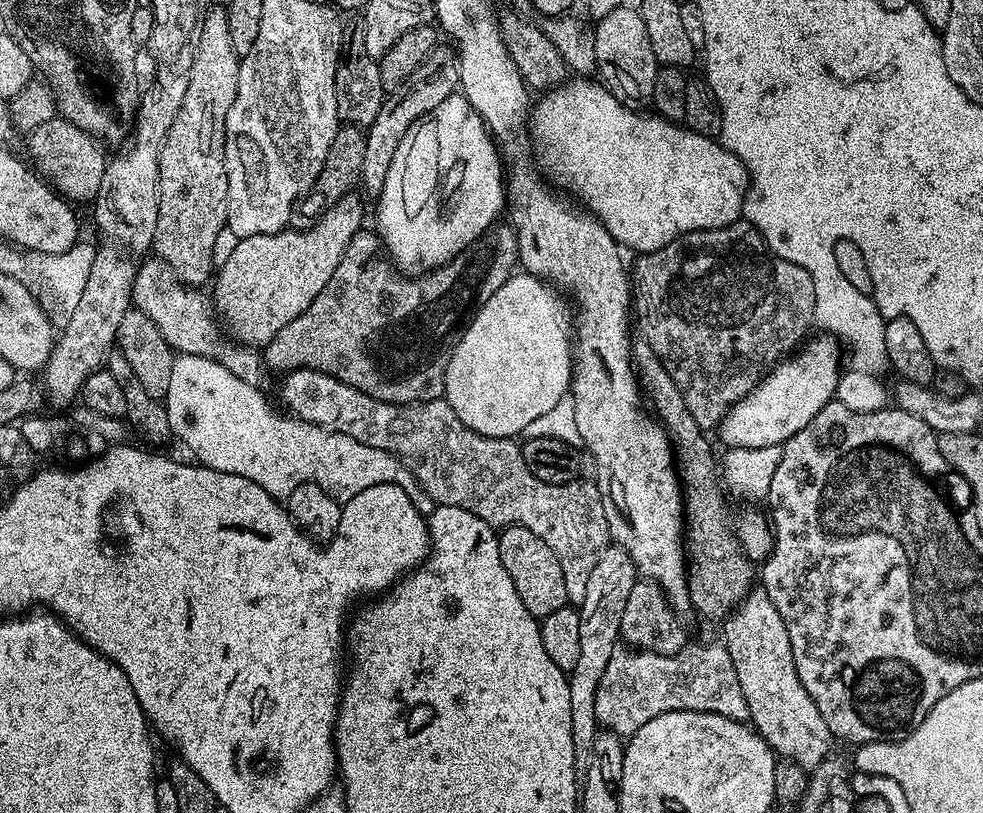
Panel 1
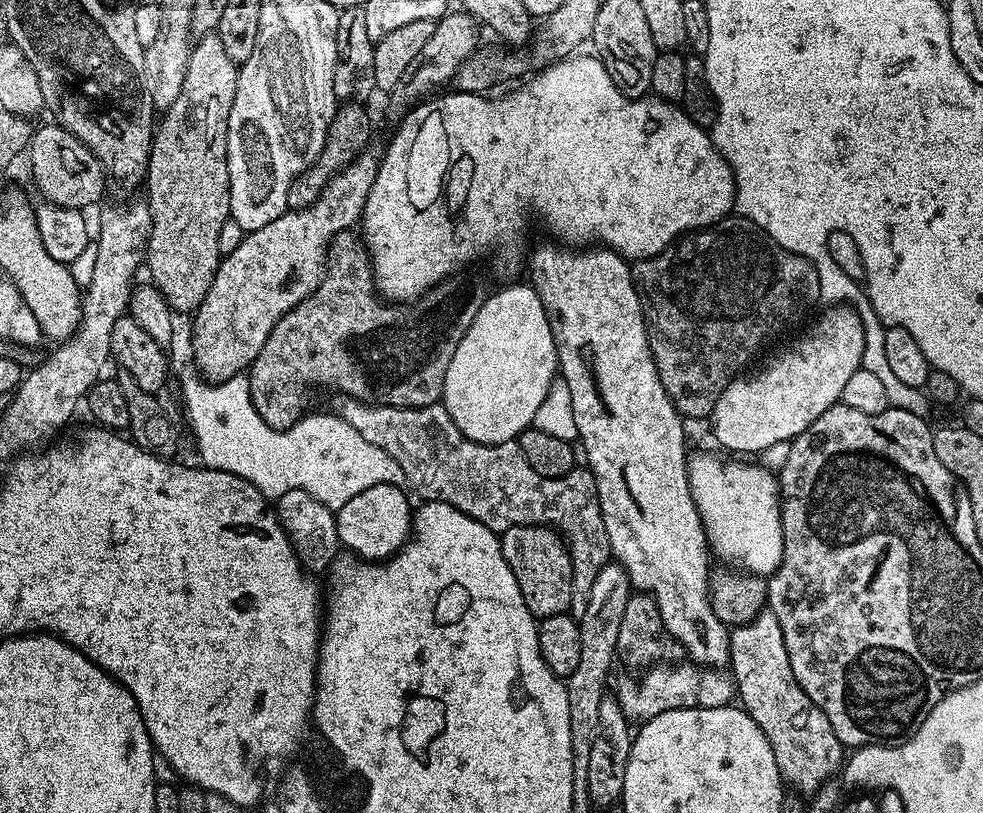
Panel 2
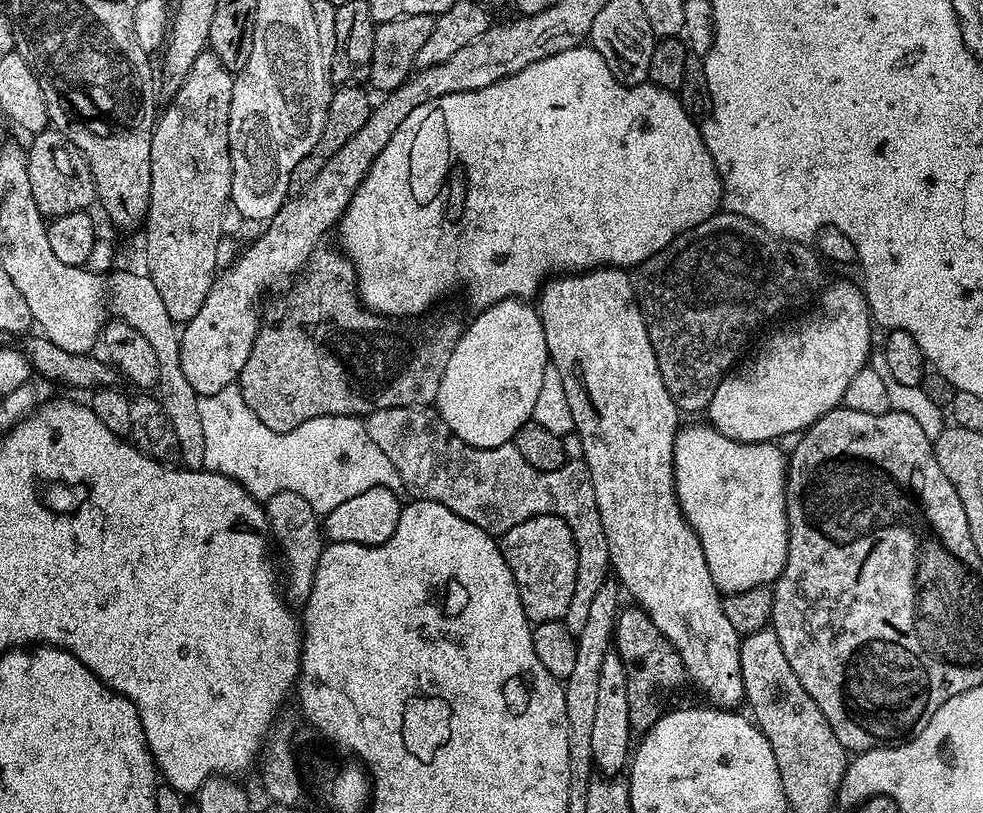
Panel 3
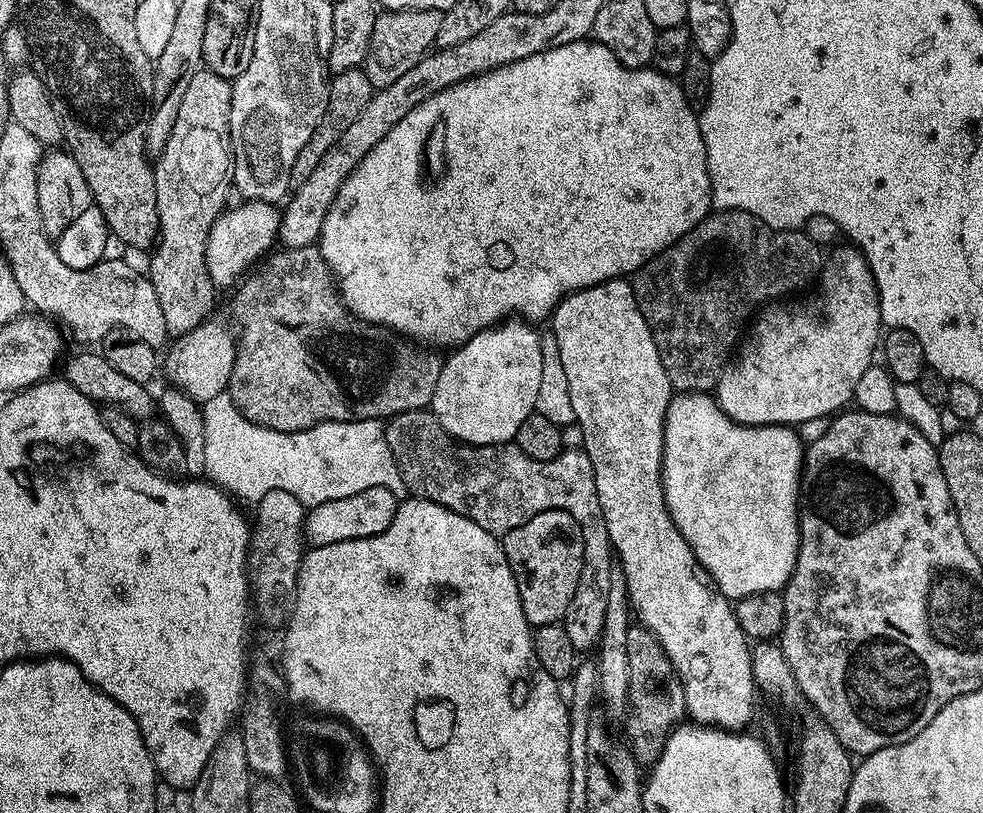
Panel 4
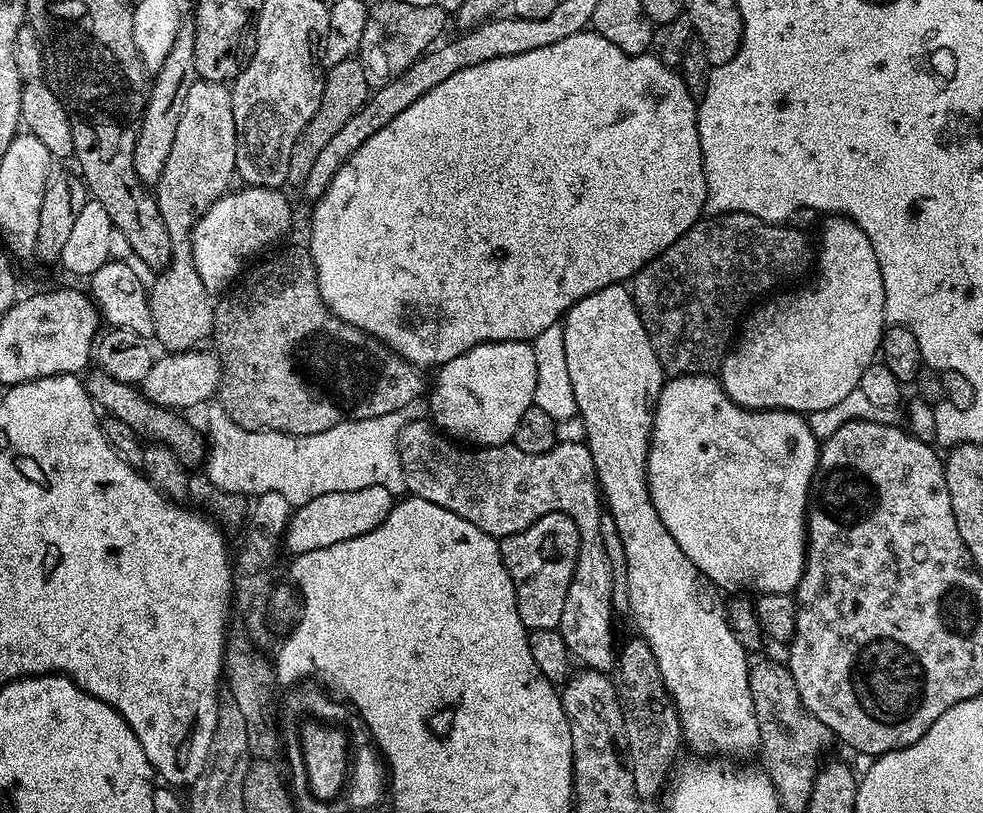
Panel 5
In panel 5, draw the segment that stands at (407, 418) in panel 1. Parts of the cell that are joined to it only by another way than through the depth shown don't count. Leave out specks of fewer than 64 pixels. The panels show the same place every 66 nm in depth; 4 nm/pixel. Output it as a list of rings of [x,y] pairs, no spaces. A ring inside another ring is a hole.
[[[409,419],[398,438],[400,465],[404,475],[403,487],[409,488],[407,491],[411,495],[426,498],[426,502],[434,502],[458,514],[458,518],[474,522],[478,530],[497,538],[526,530],[526,526],[548,512],[561,512],[574,518],[580,535],[580,557],[576,563],[576,573],[570,582],[570,590],[566,594],[566,610],[562,610],[558,631],[581,665],[595,668],[597,672],[611,673],[618,664],[618,648],[617,645],[612,645],[612,575],[600,533],[602,496],[598,491],[596,467],[590,458],[587,443],[580,441],[579,444],[576,440],[568,440],[565,444],[564,441],[558,442],[546,454],[526,454],[526,450],[518,450],[518,446],[510,442],[491,446],[461,446],[425,420]]]

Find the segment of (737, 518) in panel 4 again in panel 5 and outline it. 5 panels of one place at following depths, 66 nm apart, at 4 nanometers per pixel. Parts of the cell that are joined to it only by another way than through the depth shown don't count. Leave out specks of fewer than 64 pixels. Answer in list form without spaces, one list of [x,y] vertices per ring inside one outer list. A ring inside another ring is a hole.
[[[715,375],[674,376],[665,379],[660,389],[660,397],[652,414],[652,439],[648,441],[648,489],[662,518],[662,526],[670,530],[674,542],[682,546],[682,554],[698,566],[698,570],[717,589],[728,592],[740,592],[743,588],[753,588],[756,594],[795,593],[800,580],[804,577],[804,566],[808,563],[808,506],[810,493],[816,479],[816,470],[820,467],[821,441],[811,433],[807,419],[799,412],[753,412],[738,406],[726,394]]]

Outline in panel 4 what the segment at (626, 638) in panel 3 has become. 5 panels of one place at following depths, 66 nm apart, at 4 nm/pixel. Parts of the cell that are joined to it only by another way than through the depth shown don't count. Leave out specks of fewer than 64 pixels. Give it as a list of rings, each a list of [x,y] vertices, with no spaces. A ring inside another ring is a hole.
[[[643,626],[630,628],[626,655],[629,694],[627,711],[622,723],[628,731],[627,743],[630,745],[632,755],[641,765],[648,766],[660,755],[664,739],[683,721],[680,719],[685,719],[684,686],[676,677],[676,671],[664,647],[660,645],[658,638],[654,638],[650,629]]]

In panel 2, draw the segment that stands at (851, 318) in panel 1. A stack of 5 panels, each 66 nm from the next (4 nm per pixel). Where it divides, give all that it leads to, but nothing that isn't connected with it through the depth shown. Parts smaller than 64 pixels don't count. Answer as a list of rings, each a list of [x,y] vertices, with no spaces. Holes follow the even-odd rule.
[[[830,230],[824,232],[822,243],[820,243],[820,260],[816,260],[816,256],[807,258],[818,272],[820,300],[823,303],[826,302],[826,304],[846,302],[842,300],[850,300],[852,302],[853,305],[851,304],[851,307],[854,309],[861,324],[863,324],[864,344],[861,367],[871,371],[873,375],[877,376],[877,379],[880,379],[882,387],[885,388],[886,398],[891,407],[909,410],[912,414],[918,414],[919,416],[925,417],[928,414],[928,408],[930,409],[930,401],[927,395],[921,389],[903,384],[903,382],[899,381],[893,372],[891,372],[891,367],[887,364],[886,355],[886,326],[878,318],[877,312],[874,310],[873,304],[870,303],[863,287],[856,280],[850,278],[848,274],[843,273],[839,268],[839,265],[835,264],[834,258],[831,257],[829,250],[829,238],[831,233]]]

